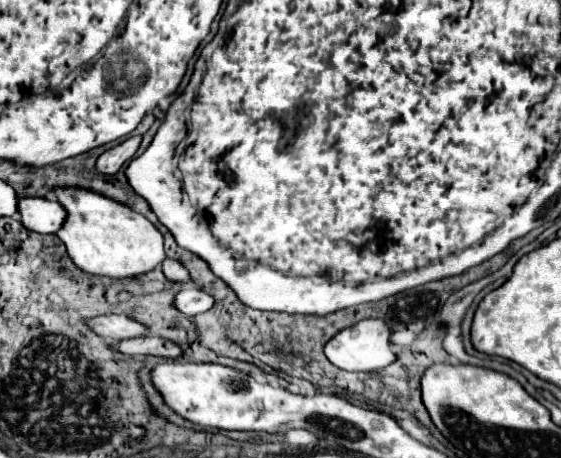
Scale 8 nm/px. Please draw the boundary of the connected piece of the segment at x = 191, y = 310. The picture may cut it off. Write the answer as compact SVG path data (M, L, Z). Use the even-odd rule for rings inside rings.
M182 288L174 298L174 308L184 312L186 316L196 316L210 310L214 298L198 288Z

